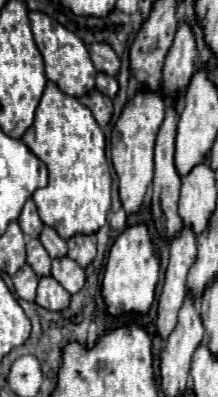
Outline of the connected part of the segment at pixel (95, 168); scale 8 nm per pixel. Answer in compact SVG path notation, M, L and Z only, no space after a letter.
M50 81L46 83L36 109L32 129L36 141L30 141L30 135L24 135L22 141L42 163L46 163L50 177L48 185L32 195L42 223L56 229L64 241L72 235L94 235L106 223L112 187L102 129L88 107L84 107L78 99L64 95Z

